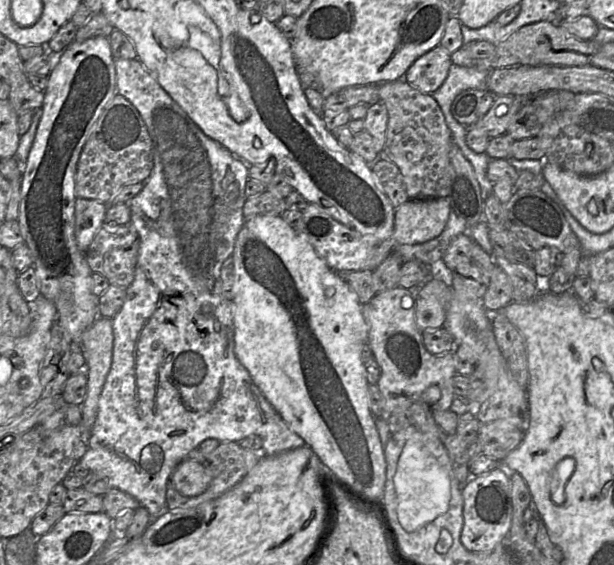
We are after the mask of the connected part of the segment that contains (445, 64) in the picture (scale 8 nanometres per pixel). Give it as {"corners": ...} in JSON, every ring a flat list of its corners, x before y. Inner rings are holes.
{"corners":[[438,45,417,58,403,79,420,92,432,94,445,81,451,64,451,53]]}

